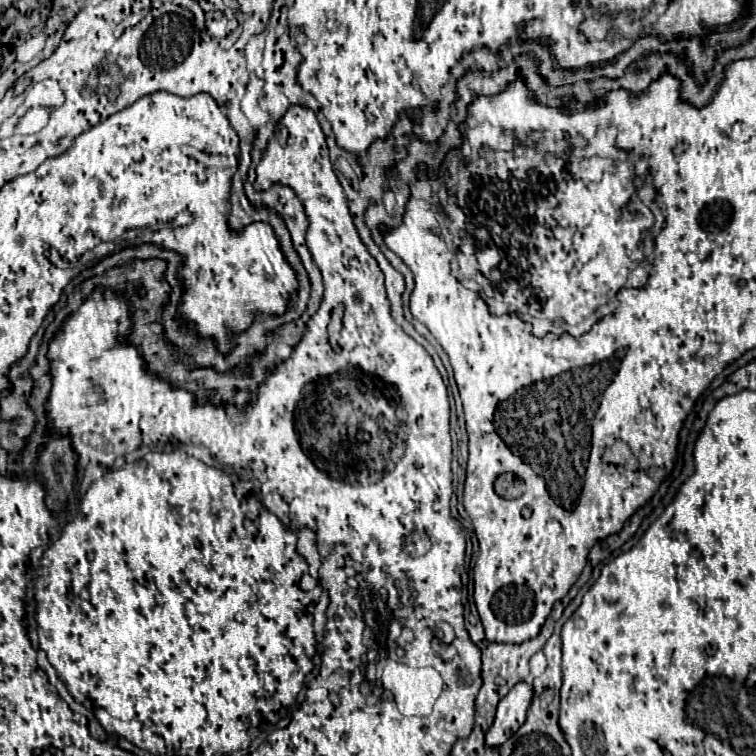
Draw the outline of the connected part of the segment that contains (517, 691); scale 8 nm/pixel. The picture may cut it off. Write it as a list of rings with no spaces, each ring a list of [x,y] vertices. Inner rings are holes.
[[[526,681],[516,683],[508,695],[498,703],[494,725],[486,733],[486,745],[496,747],[502,745],[506,739],[510,739],[526,721],[528,707],[532,703],[532,685]]]

